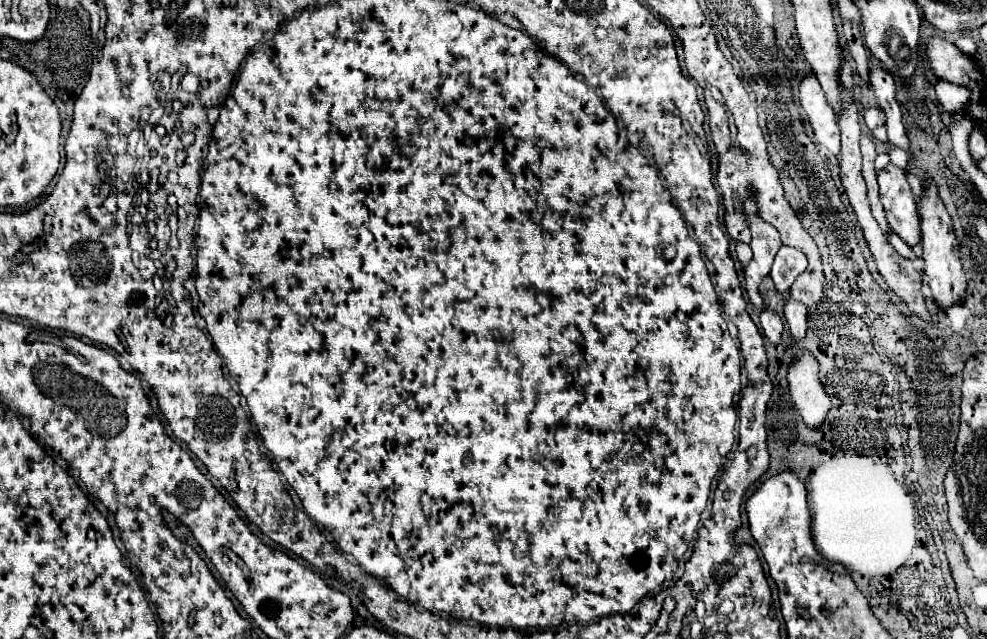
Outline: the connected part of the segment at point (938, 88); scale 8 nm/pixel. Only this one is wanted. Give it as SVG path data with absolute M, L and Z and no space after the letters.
M938 81L934 85L934 91L936 91L938 103L948 113L962 113L964 107L966 107L966 99L970 97L968 89L954 85L954 83L948 83L948 81Z

